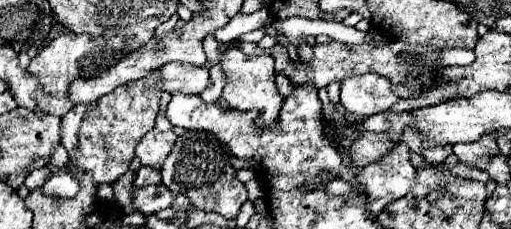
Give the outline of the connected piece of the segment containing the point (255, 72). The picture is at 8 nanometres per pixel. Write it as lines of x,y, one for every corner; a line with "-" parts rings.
232,47
222,55
220,61
222,73
226,77
226,85
222,91
222,97
228,101
230,109
236,109
240,113
252,111
252,109
262,109
264,113
258,117
256,125
268,127
278,119
280,107
282,107
282,97
274,85
274,59
270,55
246,55
238,47

